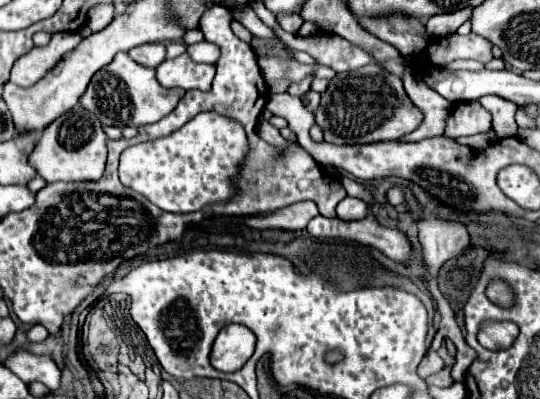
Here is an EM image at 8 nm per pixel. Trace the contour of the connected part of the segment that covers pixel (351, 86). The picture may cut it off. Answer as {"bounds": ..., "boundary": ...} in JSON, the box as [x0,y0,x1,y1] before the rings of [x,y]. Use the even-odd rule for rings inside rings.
{"bounds":[315,62,423,146],"boundary":[[[373,62],[359,70],[337,74],[321,96],[321,104],[315,112],[315,118],[317,124],[323,128],[325,142],[337,146],[397,140],[417,130],[423,122],[423,114],[409,100],[401,78]]]}

